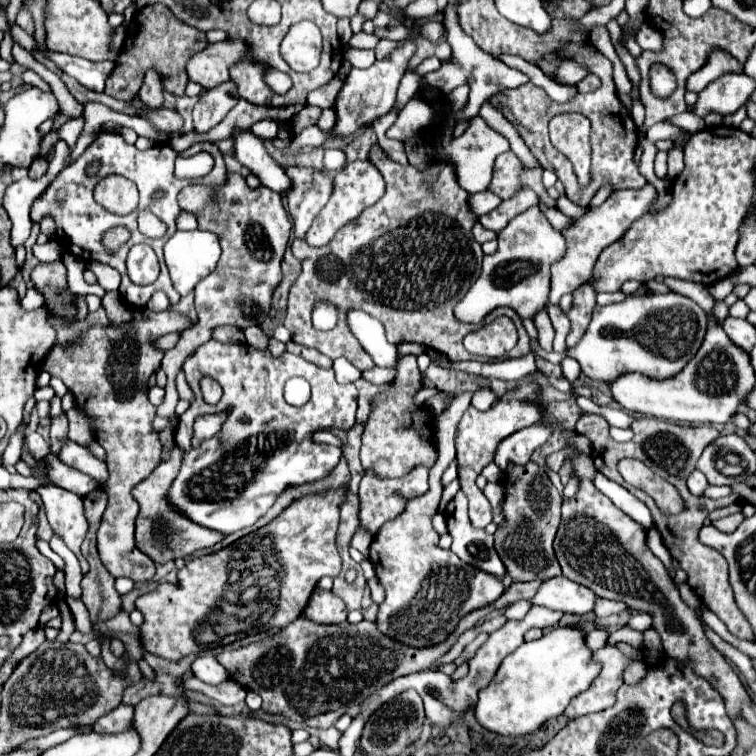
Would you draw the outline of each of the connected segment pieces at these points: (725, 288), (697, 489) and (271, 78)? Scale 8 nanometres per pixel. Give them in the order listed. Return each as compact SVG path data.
M729 277L717 280L709 286L709 292L716 300L723 300L734 288L734 284Z
M694 470L694 472L688 476L688 488L690 488L690 492L692 492L692 494L702 496L702 494L704 494L704 490L706 490L708 486L710 486L710 484L708 484L706 476L702 476L702 472Z
M268 70L268 72L264 74L264 80L266 80L266 84L272 86L272 90L278 92L278 94L284 94L284 92L290 90L290 76L284 74L284 72Z

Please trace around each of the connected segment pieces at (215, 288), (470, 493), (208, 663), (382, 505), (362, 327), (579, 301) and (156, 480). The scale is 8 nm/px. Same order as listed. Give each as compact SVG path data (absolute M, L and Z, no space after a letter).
M228 174L228 182L220 188L218 194L212 194L204 186L188 186L178 194L178 204L182 210L196 214L200 230L212 230L220 238L222 256L216 268L194 288L196 294L196 310L198 324L180 334L178 344L164 354L162 370L168 376L164 402L158 406L158 416L164 416L170 424L160 430L162 442L162 460L170 456L170 448L174 448L174 428L176 428L176 404L180 400L174 380L180 372L186 356L190 356L200 344L210 340L212 328L216 326L236 326L244 328L250 324L260 324L270 312L272 290L282 280L280 262L290 238L292 222L288 220L288 212L284 210L282 196L278 192L270 192L270 188L260 186L258 190L250 190L246 180L240 174Z
M526 382L522 384L516 392L508 392L502 396L502 400L498 404L494 404L490 410L480 412L476 408L468 408L458 424L458 436L456 436L456 460L458 460L458 482L460 482L460 490L466 494L468 502L470 502L470 520L476 528L484 528L492 516L490 516L490 502L486 500L486 496L482 494L482 490L476 486L476 476L482 472L482 468L492 462L496 444L510 436L512 432L532 426L542 418L540 408L536 408L536 404L540 404L538 396L538 386L534 382Z
M200 656L192 662L192 672L196 678L200 678L206 684L220 684L228 678L228 672L214 656Z
M418 466L410 470L404 478L394 478L394 480L382 480L374 476L374 472L368 472L368 474L364 472L358 491L359 521L374 536L384 523L404 511L405 507L393 507L393 504L404 504L408 498L420 496L426 490L428 490L428 468L426 466Z
M362 310L348 312L348 324L354 336L360 340L360 344L366 348L366 352L372 356L376 366L382 368L396 368L402 354L398 352L398 346L390 344L382 332L382 324L368 316Z
M582 284L576 292L574 292L574 306L572 310L568 312L568 318L572 322L572 330L566 338L566 344L568 346L574 346L586 332L588 324L590 324L590 316L592 316L592 308L596 306L596 300L594 300L596 292L590 284Z
M174 448L172 458L168 462L160 462L158 468L146 480L136 484L132 490L134 500L140 504L140 514L136 518L136 546L158 564L164 564L164 562L176 560L176 558L184 558L184 556L194 554L196 550L208 548L224 538L220 532L202 528L202 526L186 520L182 514L172 510L170 504L166 502L166 490L170 488L170 482L176 478L180 462L182 462L182 450Z

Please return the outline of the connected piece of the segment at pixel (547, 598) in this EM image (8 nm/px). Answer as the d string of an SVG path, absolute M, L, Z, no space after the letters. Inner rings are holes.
M556 576L546 580L530 602L568 614L588 614L594 612L596 600L598 596L590 592L590 588L574 584L572 580L566 580L566 576Z

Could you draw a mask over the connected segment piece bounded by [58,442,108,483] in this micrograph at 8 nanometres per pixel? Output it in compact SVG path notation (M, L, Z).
M68 442L62 448L62 452L58 454L58 458L64 464L68 464L68 466L72 466L72 468L88 474L88 476L92 476L94 480L98 480L100 483L104 483L104 480L108 478L106 463L98 460L98 458L94 458L84 446L80 446L76 442Z

